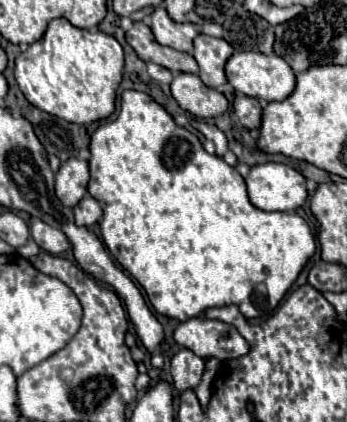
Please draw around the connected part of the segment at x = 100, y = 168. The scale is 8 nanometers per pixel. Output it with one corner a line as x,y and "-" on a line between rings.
124,90
122,92
122,110
118,114
116,120
108,122
108,124
102,124
94,134
92,134
92,140
90,140
90,184
88,184
88,192
98,200
98,202
106,202
110,206
104,206
104,216
100,220
100,228
106,226
108,232
130,232
130,230
146,230
144,234
130,234
130,236
120,236
120,234
114,234
114,236
104,236
104,244
106,248
110,250
110,254
122,264
124,270
130,272
130,276
134,280
140,282
140,286
146,290
148,294
148,300
150,304
154,306
156,312
168,316
168,318
176,318
180,322
188,320
188,318
194,318
198,314
202,314
206,308
214,308
214,306
228,306
228,304
238,304
240,306
240,312
250,318
250,320
264,320
268,318
278,302
284,298
284,294
288,292
288,288
294,284
294,280
298,278
298,274
302,272
302,268
306,266
306,262
314,256
316,252
316,240
308,228
308,224
296,214
296,212
264,212
260,208
256,208
250,200
248,200
248,194
246,194
246,184
244,184
244,178
238,174
238,170
234,166
228,166
220,156
214,156
214,154
208,154
200,140
188,132
186,128
178,126
172,116
154,100
150,98
148,94
144,92
136,92
136,90

